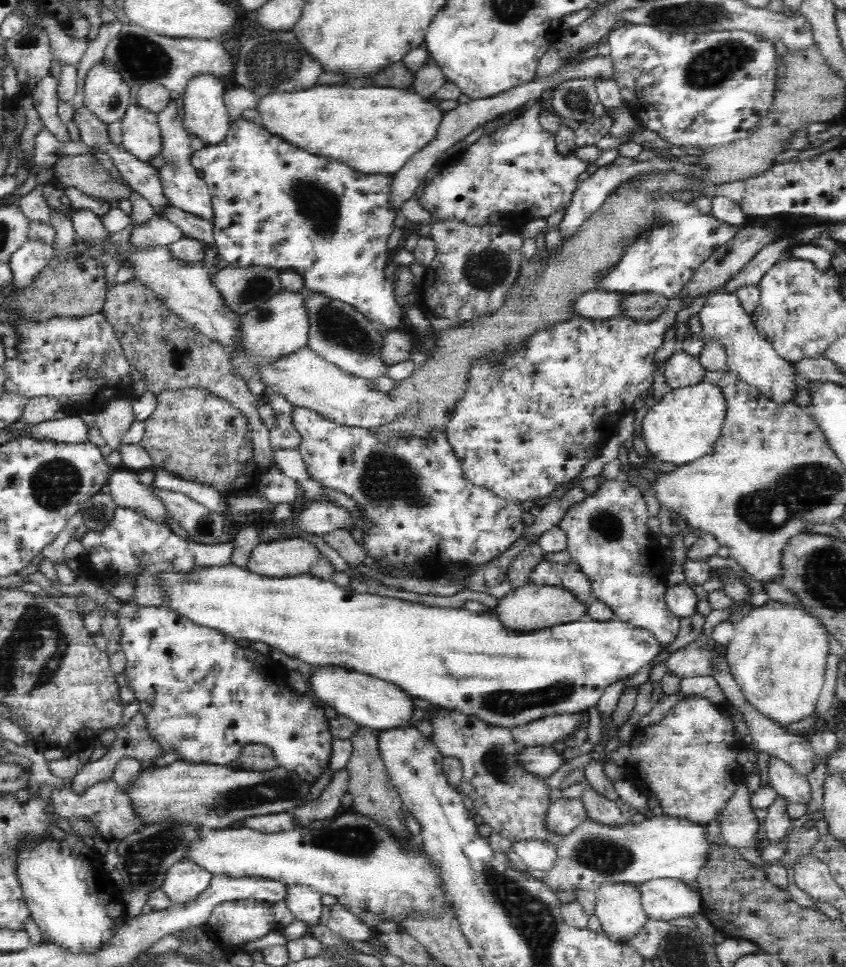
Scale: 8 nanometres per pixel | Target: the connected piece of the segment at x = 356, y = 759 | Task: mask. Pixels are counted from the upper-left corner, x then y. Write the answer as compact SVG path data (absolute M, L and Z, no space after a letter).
M360 728L349 740L353 749L345 769L349 772L347 792L352 794L354 810L356 810L356 813L368 817L372 823L376 823L384 831L388 831L388 835L392 839L396 839L396 843L400 843L401 850L406 851L408 855L424 853L422 843L415 840L405 823L406 813L402 811L403 804L388 776L387 768L379 753L379 740L375 731Z

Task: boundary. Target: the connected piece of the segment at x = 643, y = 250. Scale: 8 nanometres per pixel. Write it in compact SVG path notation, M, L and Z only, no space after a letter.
M660 198L656 207L662 209L663 220L667 223L663 224L663 228L656 227L654 231L640 235L620 262L610 270L607 278L599 284L597 290L624 294L656 292L672 299L692 278L696 268L740 230L738 227L721 223L712 215L700 213L696 207L684 205L674 199Z

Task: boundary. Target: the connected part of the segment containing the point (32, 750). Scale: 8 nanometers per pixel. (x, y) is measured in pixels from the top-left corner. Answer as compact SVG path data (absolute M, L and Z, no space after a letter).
M2 740L2 747L8 749L12 754L19 754L28 757L33 766L28 776L28 792L37 795L40 784L47 783L51 787L65 788L66 778L55 776L48 768L47 761L44 758L43 750L36 749L34 746L17 746L9 740Z

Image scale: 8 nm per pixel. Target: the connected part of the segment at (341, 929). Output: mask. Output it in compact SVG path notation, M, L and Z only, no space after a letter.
M338 903L331 906L327 925L334 934L346 941L368 941L373 932L372 926L362 922L355 914Z

